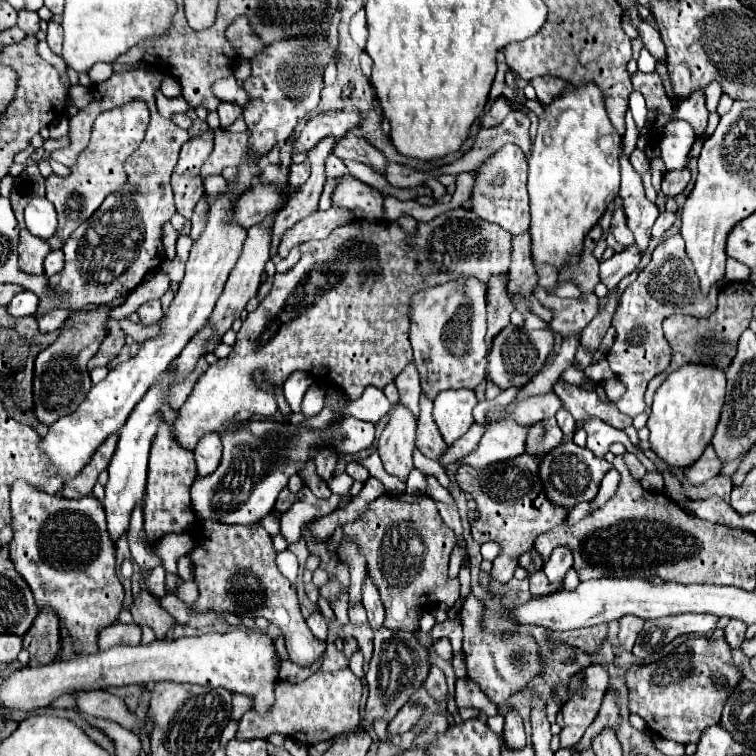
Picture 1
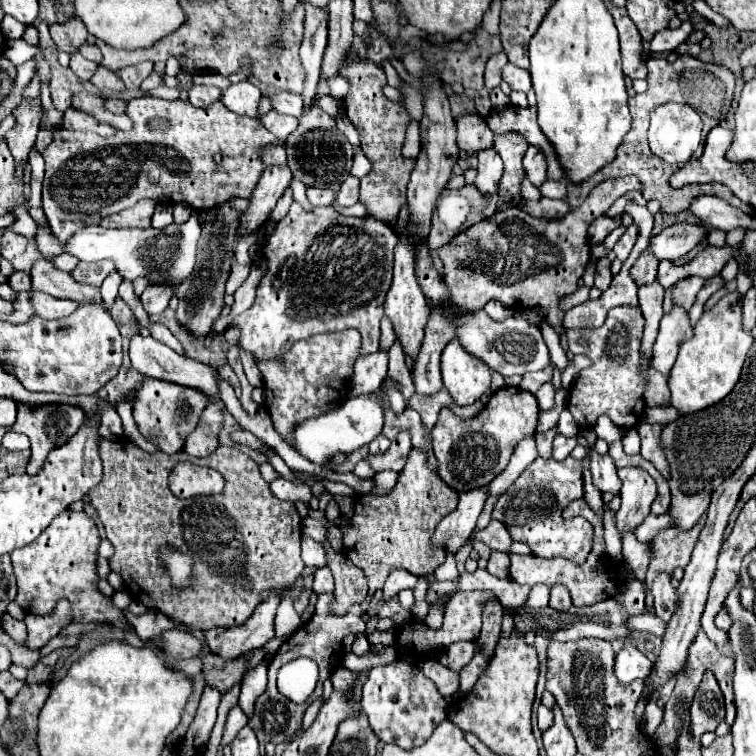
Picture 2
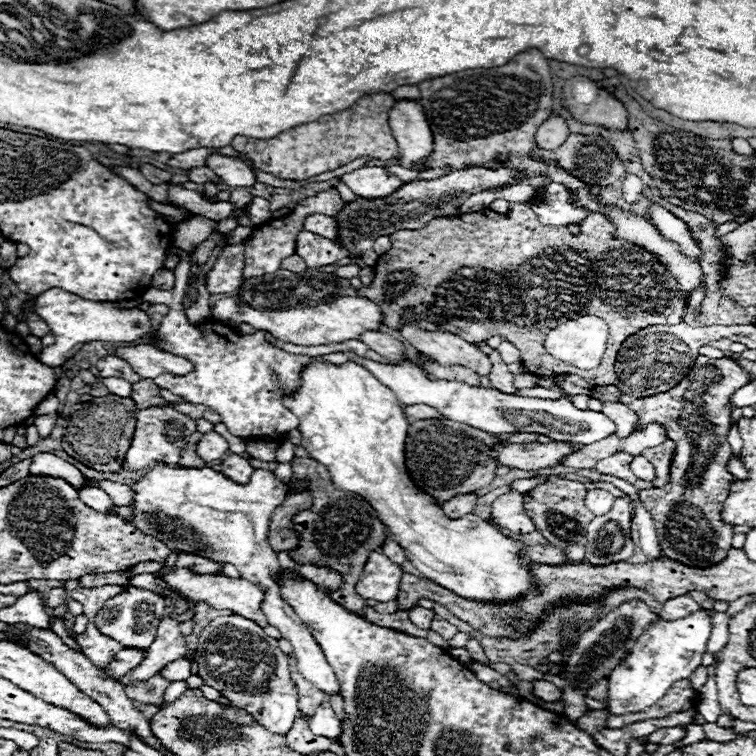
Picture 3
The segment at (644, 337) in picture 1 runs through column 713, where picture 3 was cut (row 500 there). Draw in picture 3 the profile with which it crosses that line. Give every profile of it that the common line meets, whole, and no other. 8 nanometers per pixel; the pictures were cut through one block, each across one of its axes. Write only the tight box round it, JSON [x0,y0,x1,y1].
[268,492,312,552]

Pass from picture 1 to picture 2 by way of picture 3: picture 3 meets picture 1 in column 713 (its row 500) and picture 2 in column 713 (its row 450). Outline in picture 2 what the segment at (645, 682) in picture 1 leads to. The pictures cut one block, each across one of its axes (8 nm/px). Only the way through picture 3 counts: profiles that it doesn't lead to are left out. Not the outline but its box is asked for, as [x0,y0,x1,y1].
[692,672,724,738]

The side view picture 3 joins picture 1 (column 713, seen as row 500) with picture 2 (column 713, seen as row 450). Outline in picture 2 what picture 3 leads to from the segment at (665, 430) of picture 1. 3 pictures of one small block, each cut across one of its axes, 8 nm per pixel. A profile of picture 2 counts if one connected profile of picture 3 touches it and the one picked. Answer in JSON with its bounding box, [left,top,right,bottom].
[668,292,752,414]

